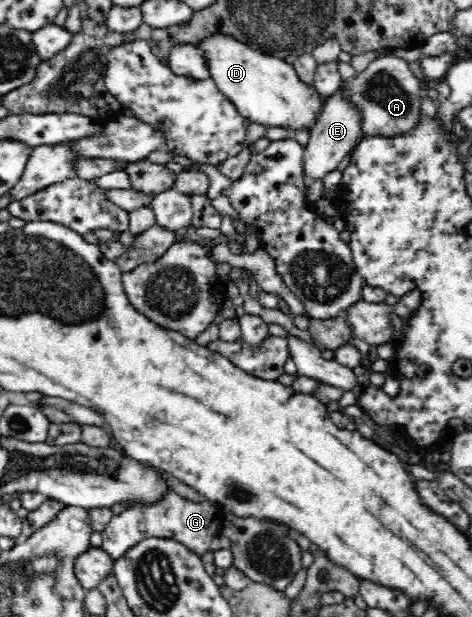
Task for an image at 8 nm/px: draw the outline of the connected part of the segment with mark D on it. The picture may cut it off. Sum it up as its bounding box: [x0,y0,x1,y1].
[196,34,324,133]

